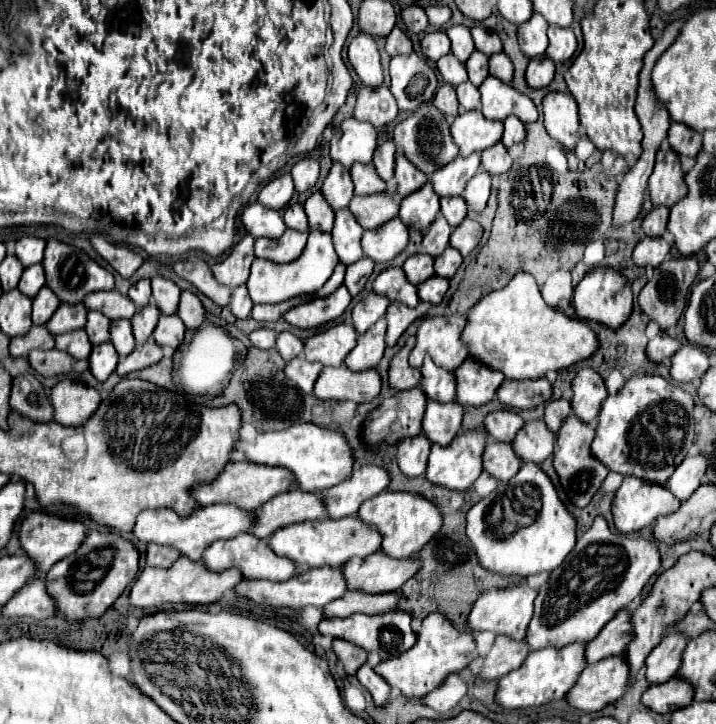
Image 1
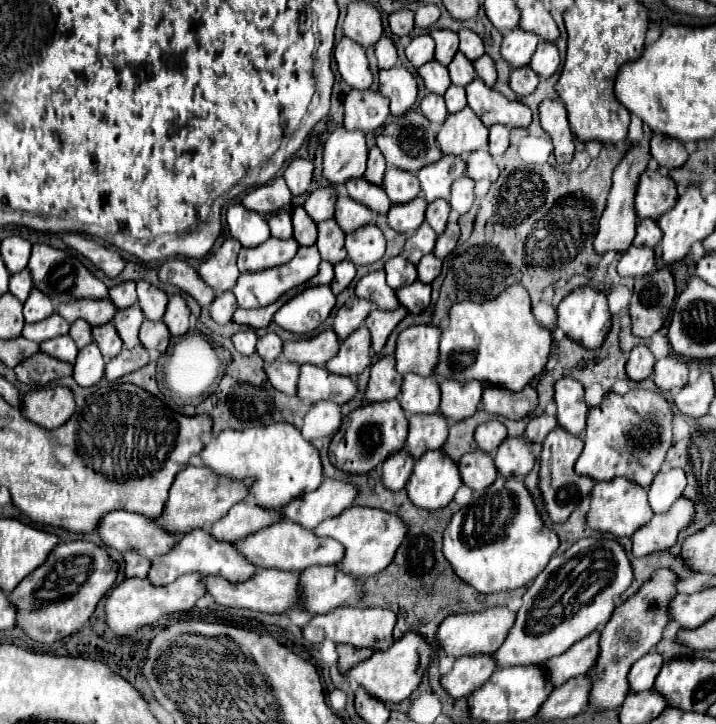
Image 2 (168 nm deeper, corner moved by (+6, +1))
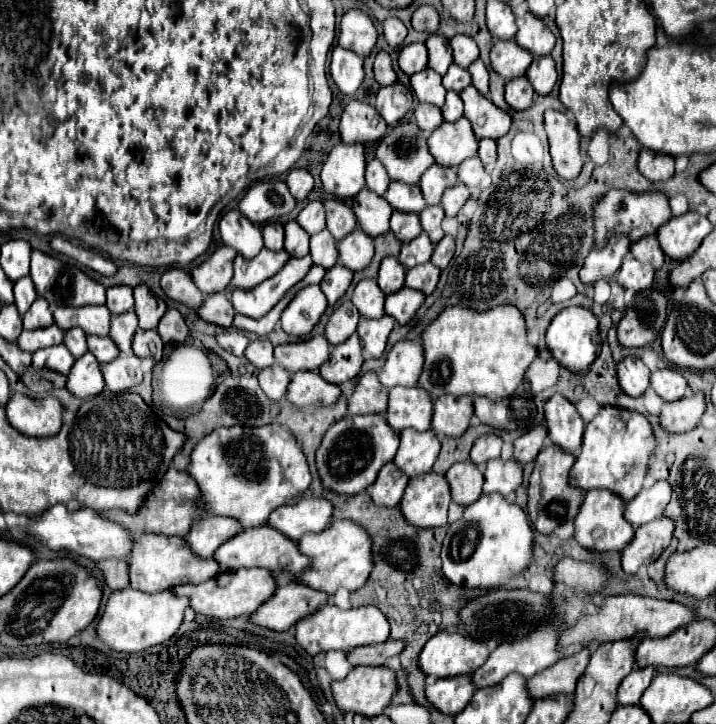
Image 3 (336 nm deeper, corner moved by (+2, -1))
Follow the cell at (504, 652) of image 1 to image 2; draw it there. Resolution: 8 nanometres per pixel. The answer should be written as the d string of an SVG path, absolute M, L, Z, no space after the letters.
M476 655L476 657L460 657L454 667L442 675L440 683L442 689L452 699L462 699L480 689L490 675L494 673L496 665L492 661L492 655Z

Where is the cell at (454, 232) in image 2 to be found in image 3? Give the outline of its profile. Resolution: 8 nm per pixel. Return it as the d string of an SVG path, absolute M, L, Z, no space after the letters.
M446 235L440 243L436 243L434 247L434 255L432 255L432 263L440 269L444 269L448 265L448 261L452 259L454 255L454 249L456 249L456 239L452 235Z

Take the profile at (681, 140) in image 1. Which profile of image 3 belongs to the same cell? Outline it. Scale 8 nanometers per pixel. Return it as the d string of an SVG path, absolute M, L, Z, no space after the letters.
M642 149L638 169L650 181L668 181L674 175L674 157Z

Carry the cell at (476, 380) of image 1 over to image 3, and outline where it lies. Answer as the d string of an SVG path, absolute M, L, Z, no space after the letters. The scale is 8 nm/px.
M442 395L434 401L434 415L432 415L432 429L440 437L460 437L474 415L472 397L454 397Z

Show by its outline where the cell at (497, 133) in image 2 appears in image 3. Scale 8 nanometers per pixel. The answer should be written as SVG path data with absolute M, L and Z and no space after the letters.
M480 139L480 149L478 149L478 157L482 159L484 165L494 165L496 157L498 157L498 143L496 139Z

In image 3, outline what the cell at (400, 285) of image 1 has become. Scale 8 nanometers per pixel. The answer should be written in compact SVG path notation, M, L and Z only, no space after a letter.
M364 279L354 287L352 303L360 309L362 317L380 319L384 317L384 291L380 291L376 279Z

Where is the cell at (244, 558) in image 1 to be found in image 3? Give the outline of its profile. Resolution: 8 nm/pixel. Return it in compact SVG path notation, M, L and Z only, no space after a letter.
M142 535L136 537L136 547L130 559L130 585L144 593L160 593L186 583L204 583L218 573L216 559L198 557L188 541L178 535Z

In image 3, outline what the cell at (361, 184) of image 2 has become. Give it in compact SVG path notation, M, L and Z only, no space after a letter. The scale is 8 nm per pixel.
M364 187L356 197L352 197L352 209L358 217L360 227L368 235L376 237L376 235L382 235L390 229L388 221L392 215L392 207L384 197L376 195L374 191L368 191Z

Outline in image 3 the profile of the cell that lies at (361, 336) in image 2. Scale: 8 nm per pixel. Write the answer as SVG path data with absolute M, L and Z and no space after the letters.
M358 333L350 335L344 343L332 347L332 355L328 363L320 367L320 375L330 383L344 383L348 379L356 379L360 375L364 357L362 357L362 343Z

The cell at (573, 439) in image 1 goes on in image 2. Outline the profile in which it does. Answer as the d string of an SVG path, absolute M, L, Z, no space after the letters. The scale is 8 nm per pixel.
M556 427L550 431L550 435L542 443L542 455L540 455L540 473L538 473L538 489L544 499L544 509L552 523L564 523L572 511L578 507L578 503L590 495L594 481L588 477L580 477L574 473L574 463L582 453L582 439L570 435L562 427Z

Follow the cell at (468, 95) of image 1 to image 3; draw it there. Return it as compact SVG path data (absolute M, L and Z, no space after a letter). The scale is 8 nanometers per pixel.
M448 91L446 103L442 107L442 115L444 115L444 121L456 121L456 119L460 119L464 115L464 103L460 99L460 93Z

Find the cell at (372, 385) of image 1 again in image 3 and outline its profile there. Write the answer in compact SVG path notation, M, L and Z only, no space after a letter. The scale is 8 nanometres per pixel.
M298 371L288 385L288 401L296 407L306 405L334 405L342 395L338 385L328 383L318 371Z

